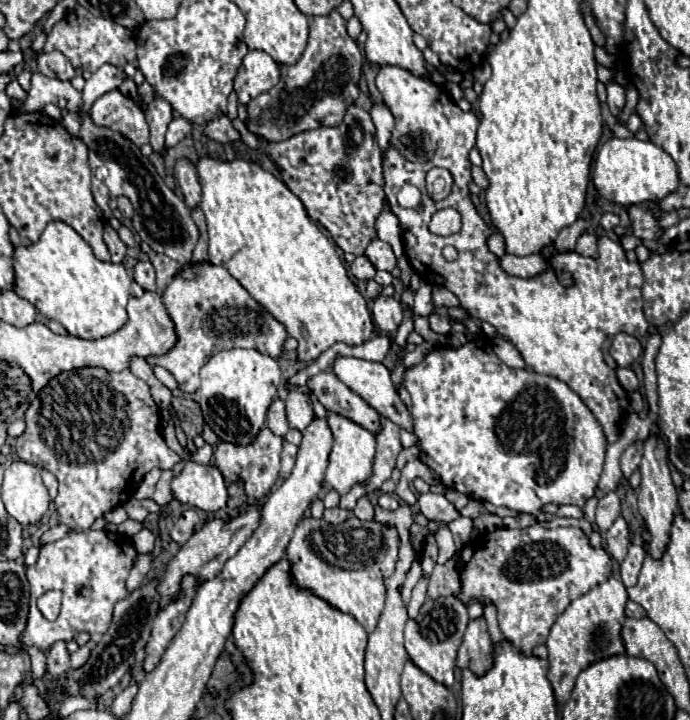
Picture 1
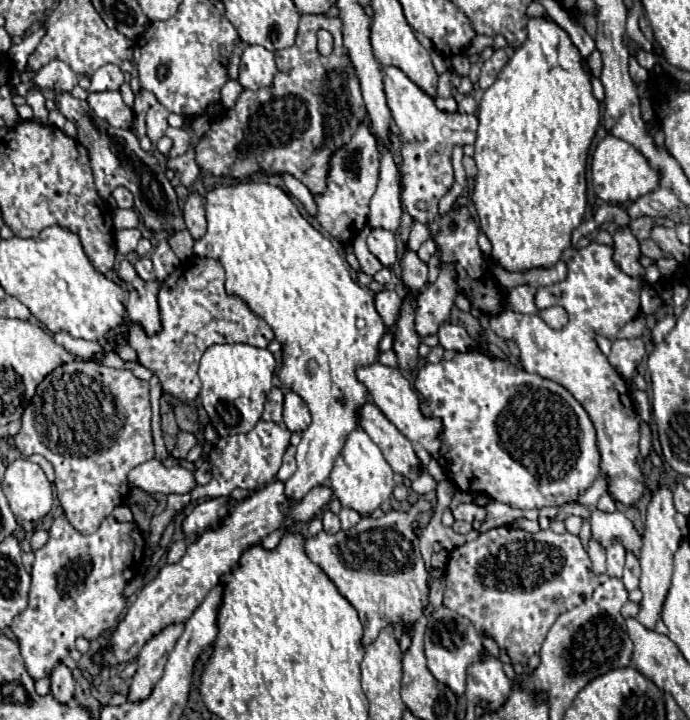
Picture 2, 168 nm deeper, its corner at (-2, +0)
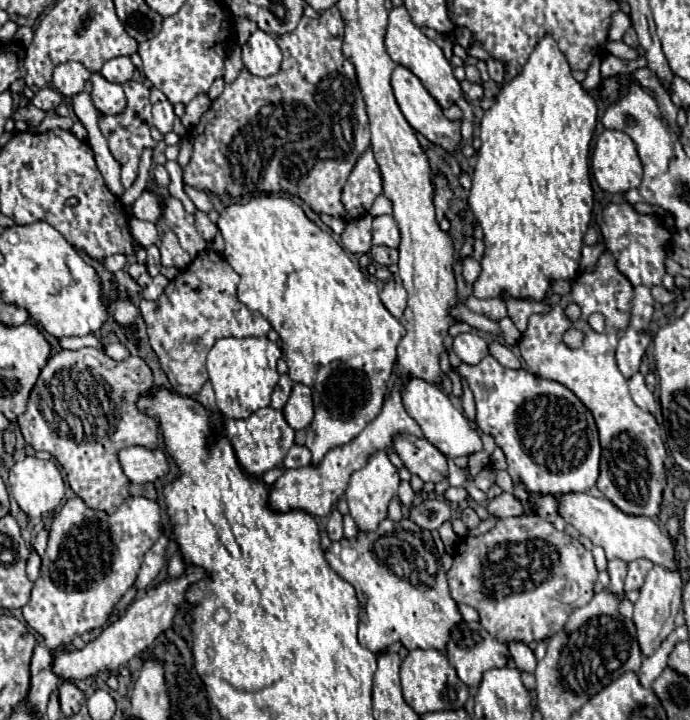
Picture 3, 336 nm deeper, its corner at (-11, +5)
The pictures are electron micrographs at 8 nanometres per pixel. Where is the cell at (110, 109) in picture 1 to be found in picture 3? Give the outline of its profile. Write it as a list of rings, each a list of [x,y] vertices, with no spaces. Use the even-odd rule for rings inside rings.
[[[91,74],[91,82],[93,82],[93,90],[91,90],[91,98],[95,108],[105,114],[105,116],[117,116],[119,112],[123,112],[123,108],[127,106],[123,88],[119,84],[107,82],[101,74]]]

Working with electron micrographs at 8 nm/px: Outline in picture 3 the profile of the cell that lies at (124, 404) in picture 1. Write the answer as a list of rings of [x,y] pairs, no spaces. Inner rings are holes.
[[[81,348],[75,352],[61,350],[51,356],[41,376],[31,390],[27,410],[19,416],[19,428],[27,444],[35,450],[47,450],[55,454],[57,462],[63,466],[69,486],[89,508],[103,510],[107,514],[115,512],[119,504],[129,496],[129,480],[119,464],[119,452],[131,446],[143,446],[155,450],[159,444],[159,422],[137,408],[139,398],[153,390],[153,372],[139,356],[129,356],[123,362],[111,360],[105,352],[97,348]]]

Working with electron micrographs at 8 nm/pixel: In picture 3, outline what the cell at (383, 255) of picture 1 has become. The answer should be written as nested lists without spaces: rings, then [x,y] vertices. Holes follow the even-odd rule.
[[[377,216],[373,220],[373,244],[387,248],[399,246],[399,226],[393,216]]]

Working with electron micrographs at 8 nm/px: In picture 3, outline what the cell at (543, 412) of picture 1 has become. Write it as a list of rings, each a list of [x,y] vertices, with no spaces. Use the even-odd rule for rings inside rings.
[[[485,356],[481,364],[471,366],[461,362],[457,368],[451,368],[455,374],[467,380],[477,406],[477,424],[483,434],[489,434],[495,444],[503,450],[507,458],[507,472],[513,484],[523,484],[531,496],[547,494],[567,494],[567,492],[589,492],[597,484],[599,476],[599,432],[593,420],[591,410],[563,384],[545,380],[527,372],[525,368],[511,370],[501,366],[493,356]]]

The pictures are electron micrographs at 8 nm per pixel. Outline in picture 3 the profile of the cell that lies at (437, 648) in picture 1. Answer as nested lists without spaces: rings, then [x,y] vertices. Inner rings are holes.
[[[461,620],[461,622],[451,630],[451,636],[449,636],[445,654],[447,654],[447,658],[449,658],[449,664],[457,670],[457,676],[459,676],[467,686],[477,686],[477,684],[481,682],[481,674],[483,674],[485,670],[501,668],[501,666],[507,664],[509,650],[507,650],[505,644],[497,642],[479,622],[465,622],[465,620]]]

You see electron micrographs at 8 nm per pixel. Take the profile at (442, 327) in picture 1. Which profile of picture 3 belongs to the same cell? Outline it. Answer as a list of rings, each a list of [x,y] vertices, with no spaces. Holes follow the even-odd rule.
[[[463,332],[457,334],[453,340],[453,352],[467,364],[477,364],[481,358],[485,358],[487,352],[487,342],[477,336],[475,332]]]

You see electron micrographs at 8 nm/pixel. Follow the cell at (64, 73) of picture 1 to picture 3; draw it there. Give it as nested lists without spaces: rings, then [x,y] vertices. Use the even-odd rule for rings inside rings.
[[[65,62],[59,64],[53,72],[53,86],[63,94],[63,96],[75,96],[77,92],[83,90],[87,78],[91,72],[79,64],[79,62]]]

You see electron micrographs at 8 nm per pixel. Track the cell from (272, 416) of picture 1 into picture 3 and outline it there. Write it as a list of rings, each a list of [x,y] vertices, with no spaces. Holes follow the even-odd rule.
[[[281,374],[279,384],[275,386],[275,392],[273,392],[273,396],[271,396],[271,408],[281,410],[283,404],[287,404],[287,400],[289,400],[289,396],[291,396],[291,386],[293,386],[293,380],[291,380],[287,374]]]

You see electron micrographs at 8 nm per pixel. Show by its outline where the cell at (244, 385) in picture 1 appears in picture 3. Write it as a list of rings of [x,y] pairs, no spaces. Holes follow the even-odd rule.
[[[221,338],[215,342],[207,354],[207,370],[223,416],[245,420],[259,408],[269,406],[271,392],[279,380],[279,372],[275,368],[279,358],[281,348],[269,338]]]

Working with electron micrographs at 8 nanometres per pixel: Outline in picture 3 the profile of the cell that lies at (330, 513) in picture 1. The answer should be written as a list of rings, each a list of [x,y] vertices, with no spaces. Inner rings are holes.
[[[333,510],[327,522],[327,532],[331,540],[343,540],[343,516],[339,514],[339,510]]]

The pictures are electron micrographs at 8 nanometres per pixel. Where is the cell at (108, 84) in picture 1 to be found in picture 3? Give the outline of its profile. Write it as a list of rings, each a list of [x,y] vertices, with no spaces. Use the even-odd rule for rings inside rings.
[[[113,58],[105,62],[105,66],[101,68],[101,76],[115,84],[125,84],[127,80],[133,78],[133,72],[135,72],[135,66],[129,58]]]

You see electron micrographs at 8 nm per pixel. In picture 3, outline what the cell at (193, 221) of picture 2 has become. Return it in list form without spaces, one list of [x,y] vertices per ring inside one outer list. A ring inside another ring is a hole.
[[[201,210],[195,212],[195,226],[197,226],[197,232],[205,238],[205,240],[213,240],[215,234],[217,234],[217,226],[209,220],[209,216]]]

